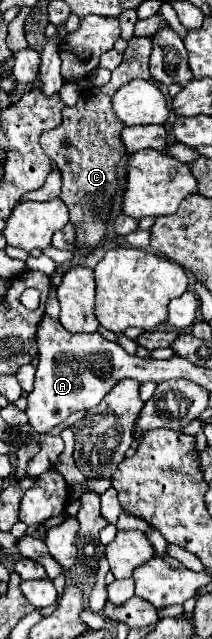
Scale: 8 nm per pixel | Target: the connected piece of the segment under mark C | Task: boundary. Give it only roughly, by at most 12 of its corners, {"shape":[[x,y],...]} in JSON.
{"shape":[[133,36],[111,82],[63,110],[41,148],[63,174],[79,248],[105,236],[127,158],[111,98],[149,74]]}

